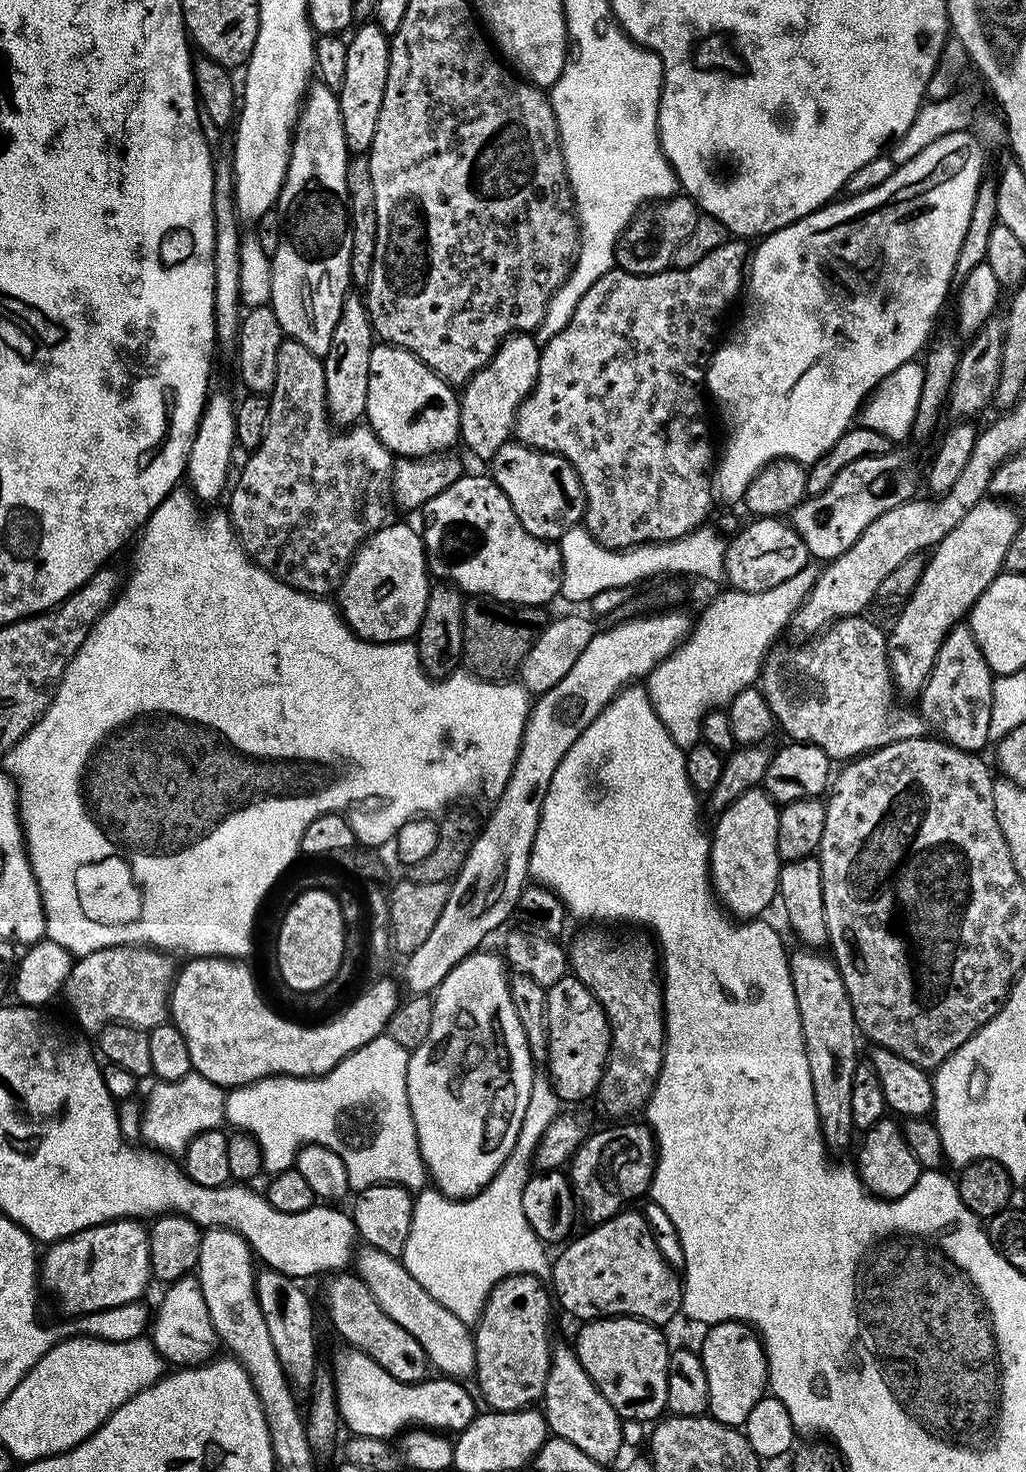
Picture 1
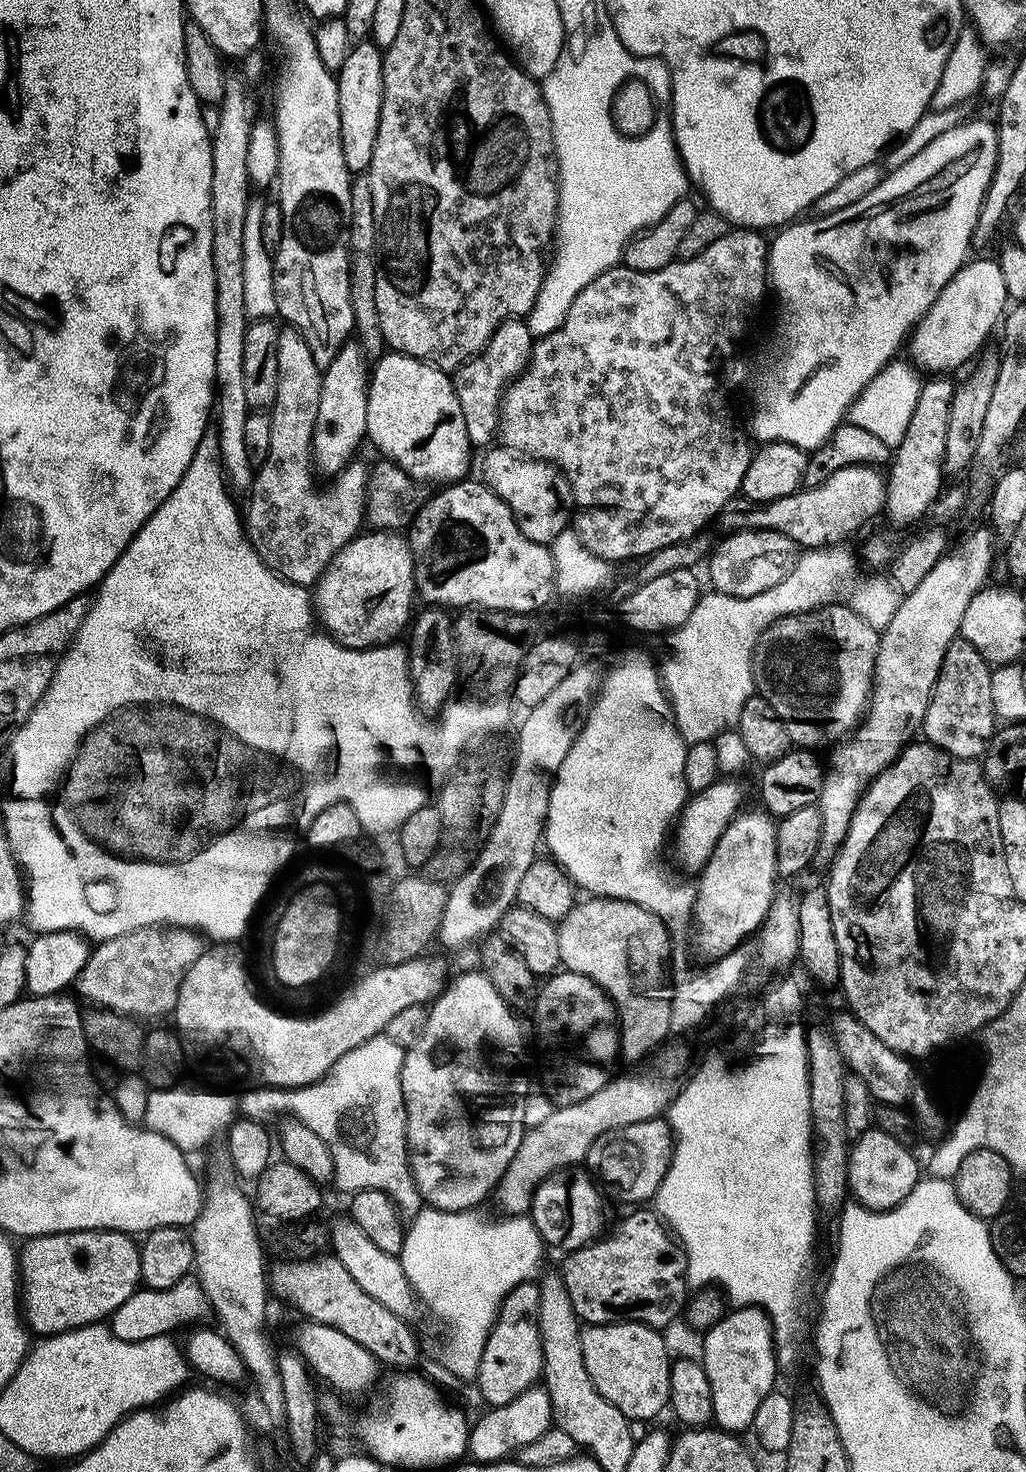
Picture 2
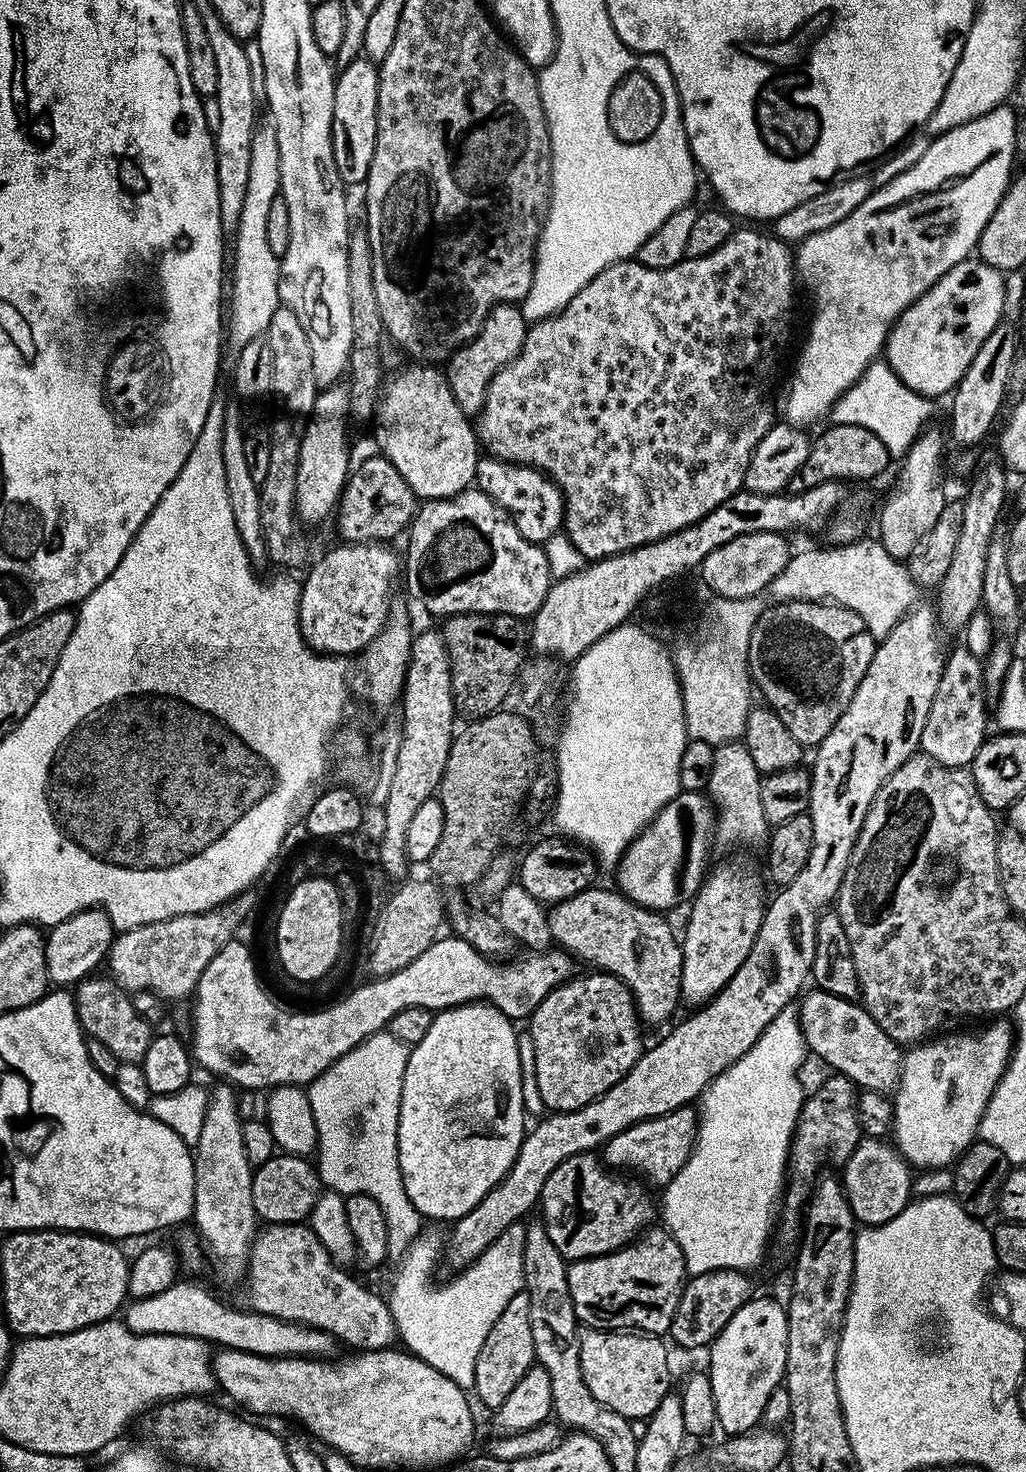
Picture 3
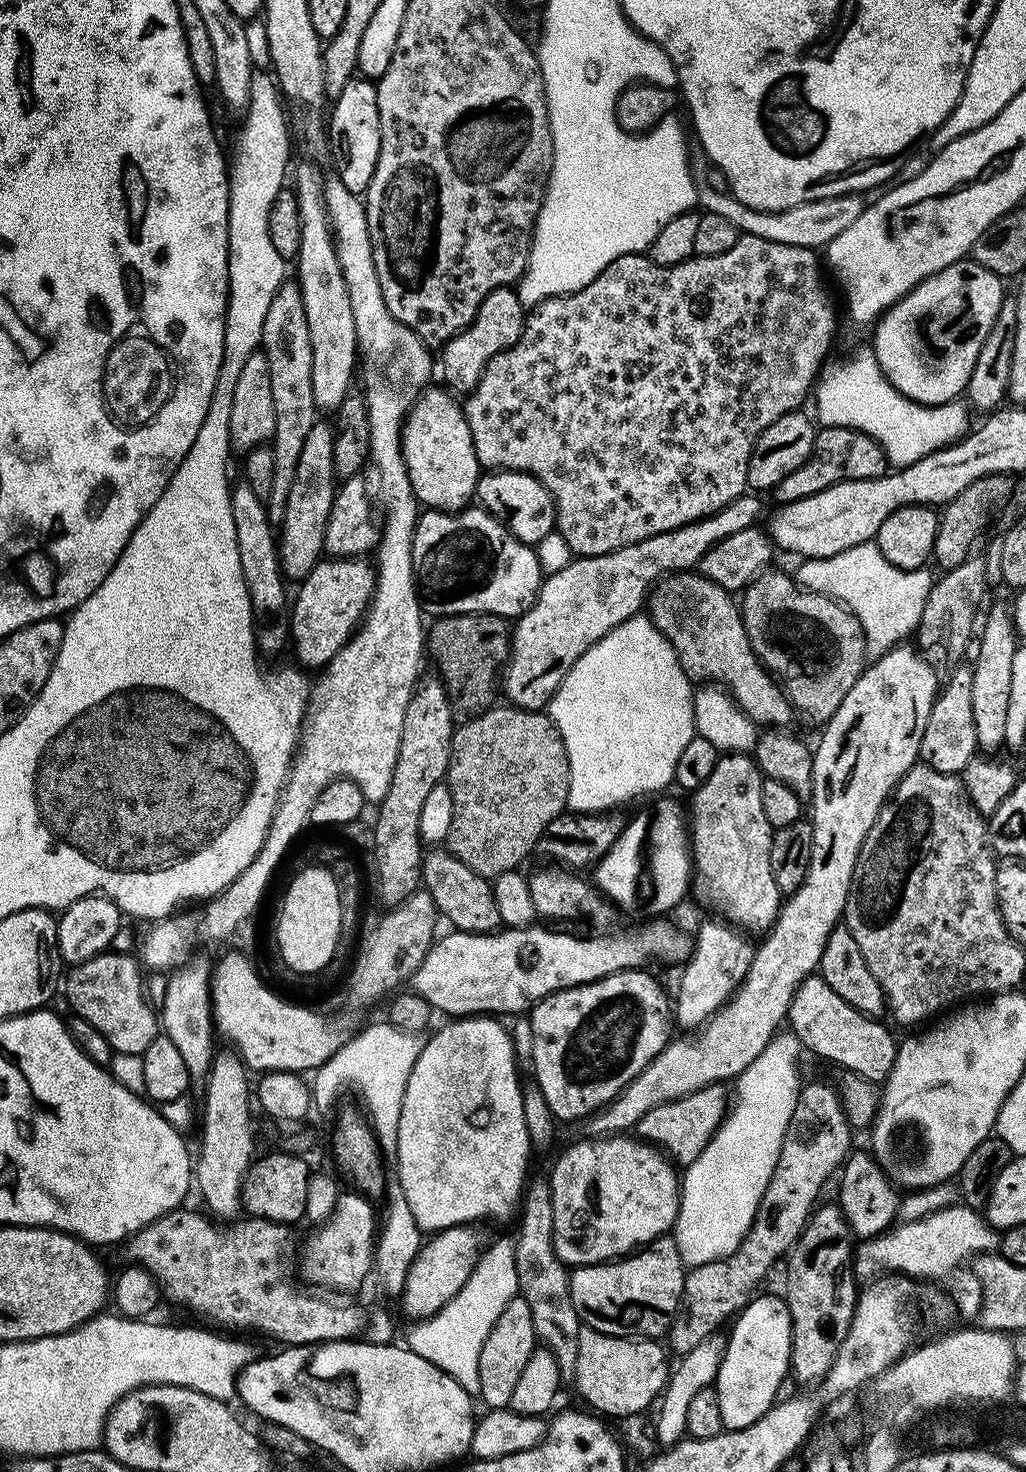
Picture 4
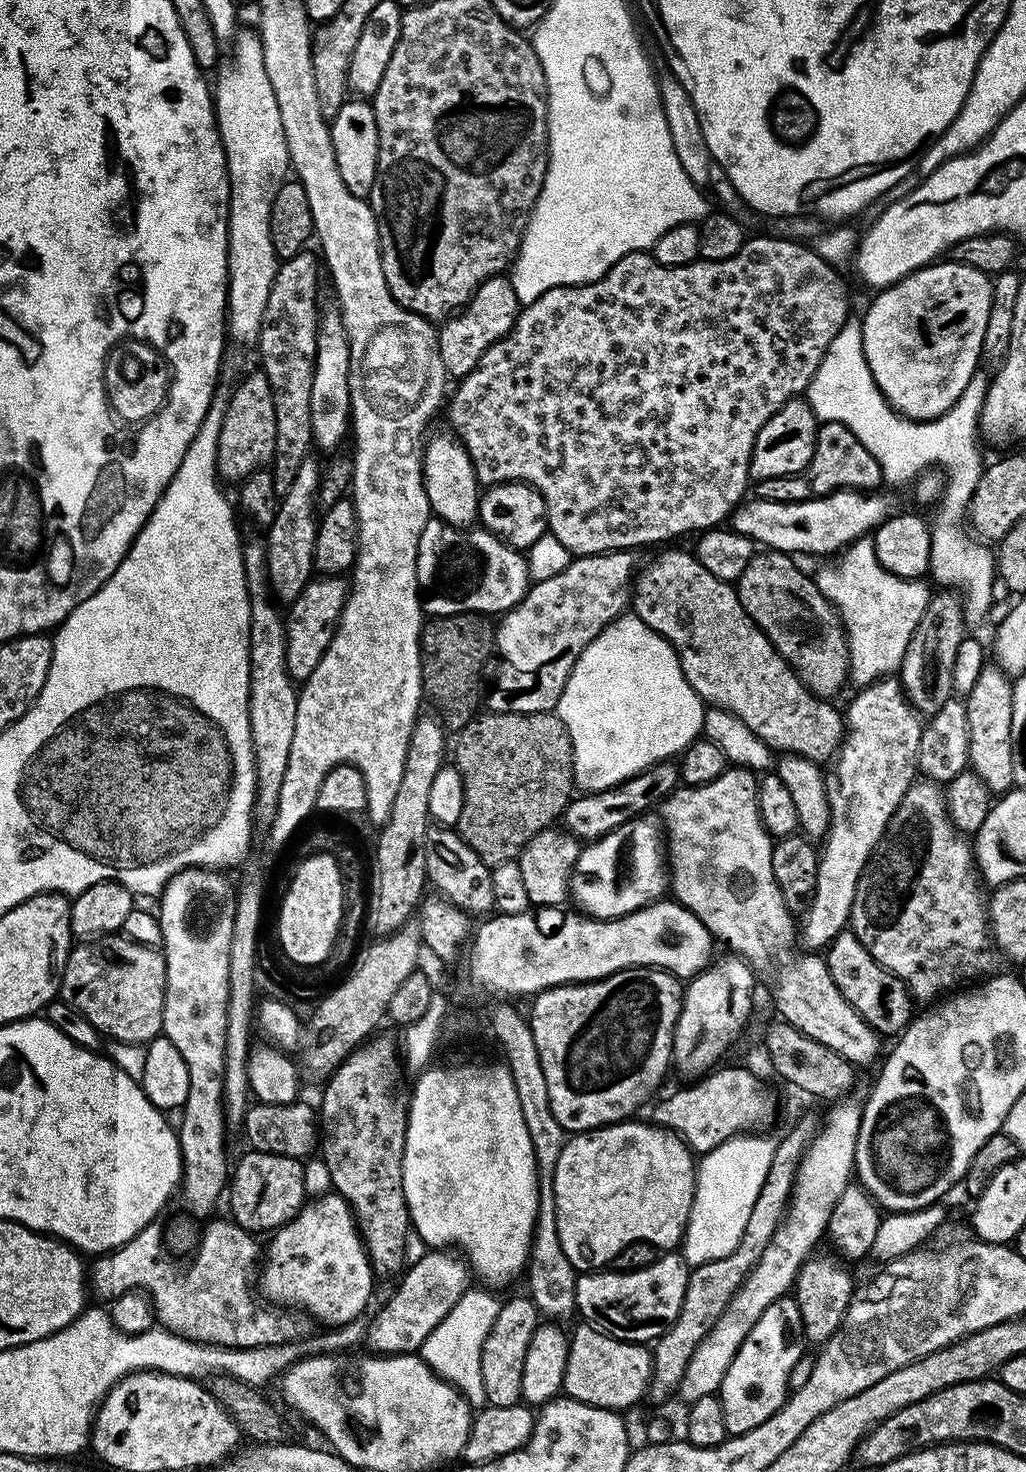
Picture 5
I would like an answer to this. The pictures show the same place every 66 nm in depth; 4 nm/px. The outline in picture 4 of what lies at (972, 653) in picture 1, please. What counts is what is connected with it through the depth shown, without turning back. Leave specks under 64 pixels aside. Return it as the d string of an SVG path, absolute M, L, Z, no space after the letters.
M968 666L953 667L947 680L948 685L945 688L943 685L937 691L936 701L932 703L930 718L926 722L926 734L922 734L920 760L939 772L959 774L964 771L966 762L970 762L970 758L978 752L970 695L970 685L974 682L972 669Z

